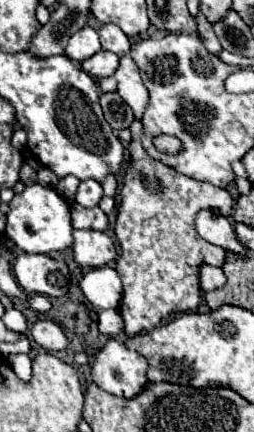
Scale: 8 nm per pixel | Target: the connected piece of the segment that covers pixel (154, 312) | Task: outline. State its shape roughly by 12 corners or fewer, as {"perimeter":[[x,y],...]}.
{"perimeter":[[130,125],[114,231],[126,335],[202,303],[200,209],[226,189],[152,159]]}

